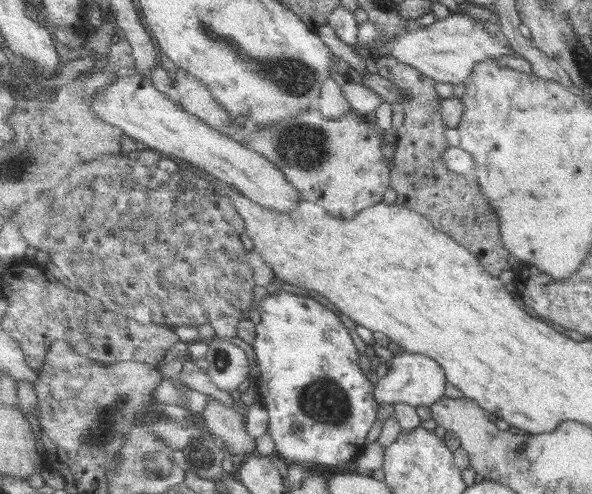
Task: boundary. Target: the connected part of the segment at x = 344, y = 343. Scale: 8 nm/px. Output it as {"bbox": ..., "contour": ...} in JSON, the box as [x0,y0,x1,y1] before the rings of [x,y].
{"bbox":[253,290,380,465],"contour":[[[281,290],[276,295],[270,295],[267,299],[263,299],[259,305],[262,321],[257,324],[258,335],[256,343],[253,347],[257,354],[257,361],[261,371],[261,377],[258,379],[258,389],[260,391],[261,400],[264,401],[270,413],[270,431],[277,443],[278,453],[288,460],[309,461],[322,465],[348,465],[352,459],[356,460],[365,450],[368,437],[378,421],[380,415],[380,402],[374,395],[376,387],[370,381],[370,377],[364,373],[362,365],[360,365],[360,351],[348,331],[348,327],[344,325],[342,319],[336,311],[332,311],[330,307],[316,301],[312,297],[304,297],[304,295],[294,295],[288,291]]]}

